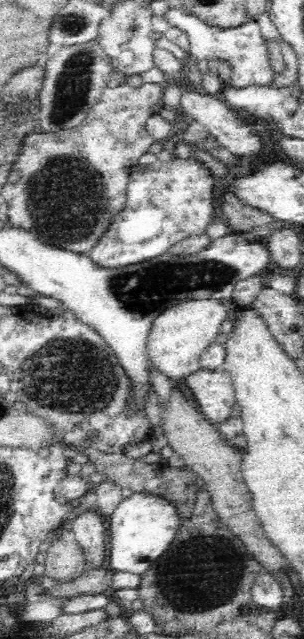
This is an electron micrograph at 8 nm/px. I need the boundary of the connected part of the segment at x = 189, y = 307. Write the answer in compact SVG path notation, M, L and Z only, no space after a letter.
M183 300L171 308L165 308L151 324L147 334L147 350L151 364L167 374L173 380L183 380L201 370L203 352L215 342L215 336L221 334L221 324L231 316L231 302L227 300Z

